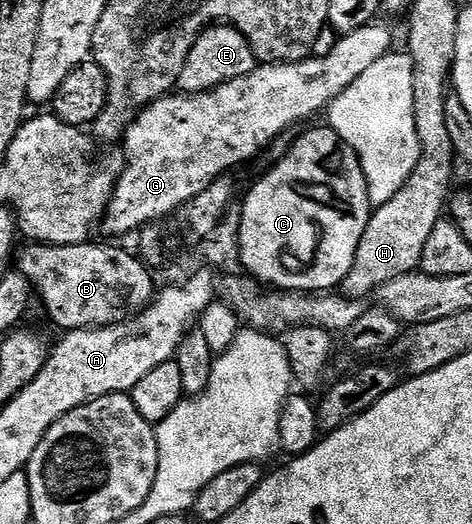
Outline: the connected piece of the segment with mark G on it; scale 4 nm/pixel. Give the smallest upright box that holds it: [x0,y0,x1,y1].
[101,23,395,237]

